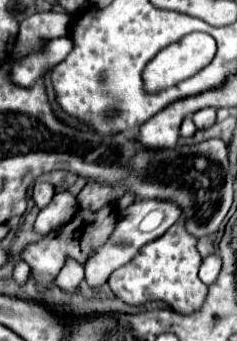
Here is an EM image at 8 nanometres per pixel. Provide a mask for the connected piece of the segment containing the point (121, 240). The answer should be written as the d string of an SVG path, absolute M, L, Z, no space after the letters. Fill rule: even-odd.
M139 199L139 201L135 201L133 205L129 205L127 209L121 209L121 211L119 211L119 221L117 221L115 233L113 233L111 239L91 257L91 261L89 261L87 267L85 267L85 279L87 279L89 287L95 289L95 291L101 289L101 287L109 281L109 277L111 277L111 273L113 273L115 269L119 269L121 265L129 263L145 243L149 243L149 241L161 237L179 217L181 217L181 209L177 209L177 203L175 203L175 201L163 201L163 199ZM153 209L161 209L161 211L165 213L163 223L161 223L157 229L153 229L151 233L139 231L139 223L141 223L143 217L145 217L149 211L153 211Z

